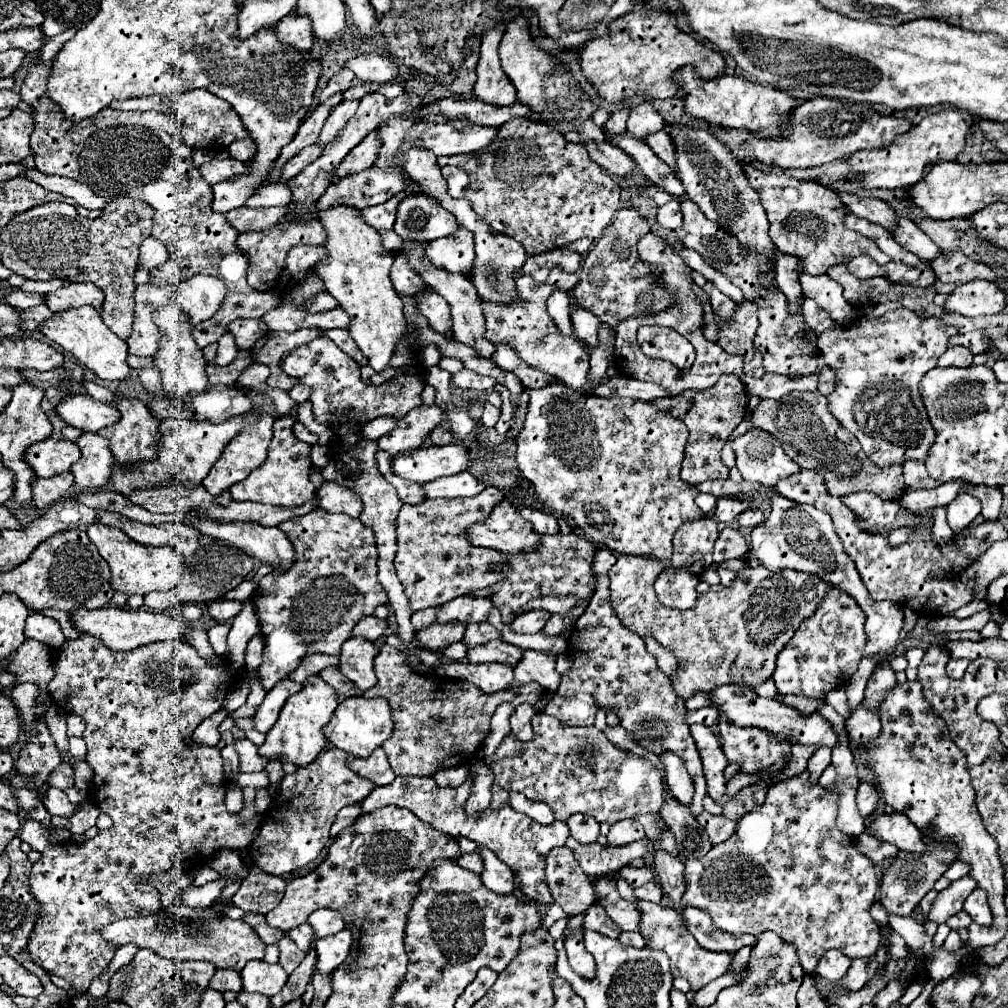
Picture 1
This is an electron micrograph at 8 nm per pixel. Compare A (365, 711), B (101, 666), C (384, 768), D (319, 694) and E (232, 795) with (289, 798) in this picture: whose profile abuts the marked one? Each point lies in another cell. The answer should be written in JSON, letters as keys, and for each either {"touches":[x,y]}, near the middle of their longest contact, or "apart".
{"A":{"touches":[339,748]},"B":{"touches":[255,834]},"C":{"touches":[358,774]},"D":{"touches":[314,759]},"E":"apart"}

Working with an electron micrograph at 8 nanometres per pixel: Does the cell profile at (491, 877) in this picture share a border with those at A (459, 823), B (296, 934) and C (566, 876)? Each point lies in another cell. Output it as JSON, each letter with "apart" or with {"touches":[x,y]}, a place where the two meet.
{"A":{"touches":[502,862]},"B":"apart","C":"apart"}

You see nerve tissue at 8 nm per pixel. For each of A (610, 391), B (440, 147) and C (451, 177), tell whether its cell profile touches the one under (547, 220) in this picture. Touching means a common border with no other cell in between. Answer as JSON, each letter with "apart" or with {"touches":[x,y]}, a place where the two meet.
{"A":"apart","B":{"touches":[471,152]},"C":{"touches":[463,171]}}

